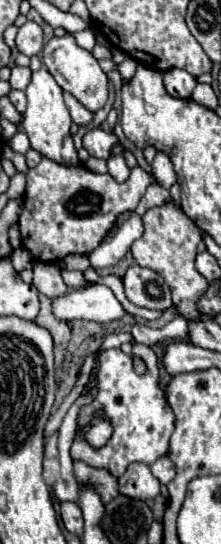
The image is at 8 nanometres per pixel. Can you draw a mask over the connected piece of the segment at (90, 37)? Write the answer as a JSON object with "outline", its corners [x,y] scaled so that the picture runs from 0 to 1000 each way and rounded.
{"outline":[[[394,53],[394,57],[367,57],[367,61],[330,61],[330,72],[357,86],[394,90],[394,94],[421,94],[421,86],[439,83],[430,75],[430,64],[421,64],[421,53]]]}

